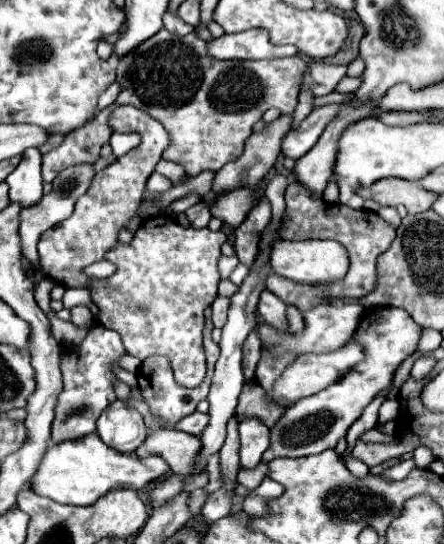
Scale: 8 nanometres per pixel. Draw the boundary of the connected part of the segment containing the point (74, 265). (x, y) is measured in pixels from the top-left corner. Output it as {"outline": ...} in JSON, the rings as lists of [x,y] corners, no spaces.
{"outline":[[[131,105],[117,107],[109,117],[109,125],[113,131],[127,129],[129,132],[139,132],[141,144],[129,150],[125,156],[117,158],[105,170],[97,172],[91,182],[91,188],[77,200],[73,214],[67,220],[43,232],[37,244],[39,266],[43,274],[55,280],[57,284],[63,284],[65,288],[89,288],[89,282],[93,278],[87,276],[83,270],[89,264],[103,260],[107,250],[117,246],[119,232],[127,228],[129,220],[137,214],[147,178],[151,176],[155,164],[161,160],[163,150],[171,142],[167,130],[163,130],[163,126],[157,124],[157,120]]]}

